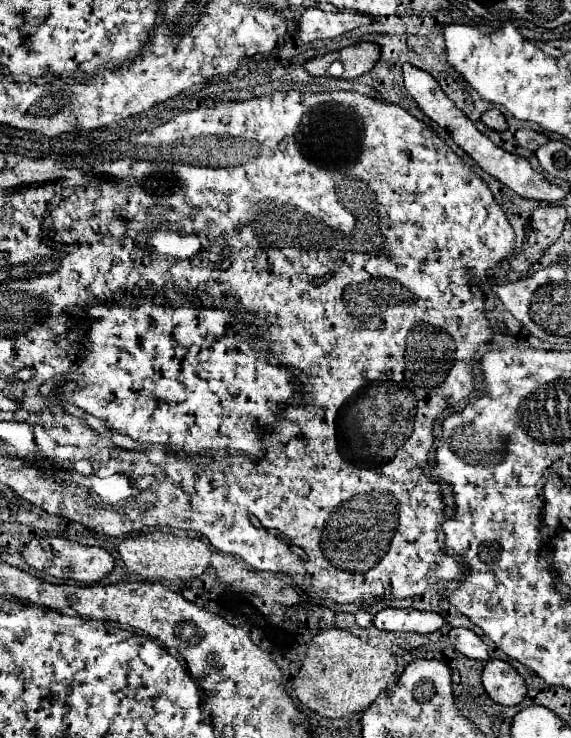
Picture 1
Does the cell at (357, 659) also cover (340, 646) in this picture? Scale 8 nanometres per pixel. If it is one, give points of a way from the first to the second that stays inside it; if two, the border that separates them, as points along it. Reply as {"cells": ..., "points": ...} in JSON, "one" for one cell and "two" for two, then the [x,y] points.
{"cells":"one","points":[[356,659]]}

